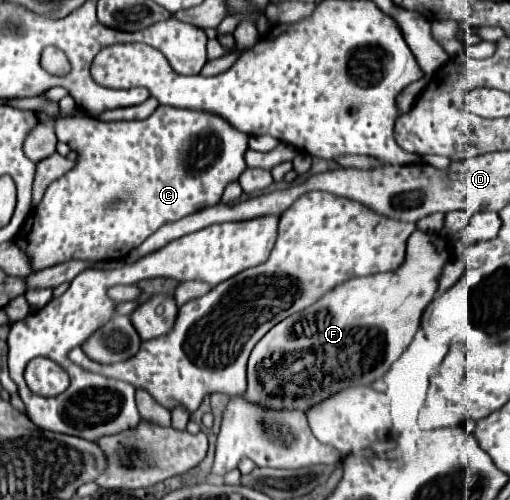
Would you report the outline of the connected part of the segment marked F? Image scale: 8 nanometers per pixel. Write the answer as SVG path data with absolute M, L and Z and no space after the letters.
M413 231L407 239L405 247L405 261L397 267L397 271L367 275L367 277L355 277L349 281L343 281L329 293L325 293L319 301L315 301L311 307L289 315L281 323L277 323L253 349L249 357L249 369L247 369L247 391L245 397L249 401L257 401L265 407L277 409L277 407L295 407L301 411L307 411L315 403L321 403L323 399L331 397L333 393L349 387L349 385L371 385L375 379L381 379L387 369L401 357L405 349L405 337L413 333L413 329L419 329L421 313L431 303L443 265L450 260L448 243L444 237L437 237L437 247L429 233Z

